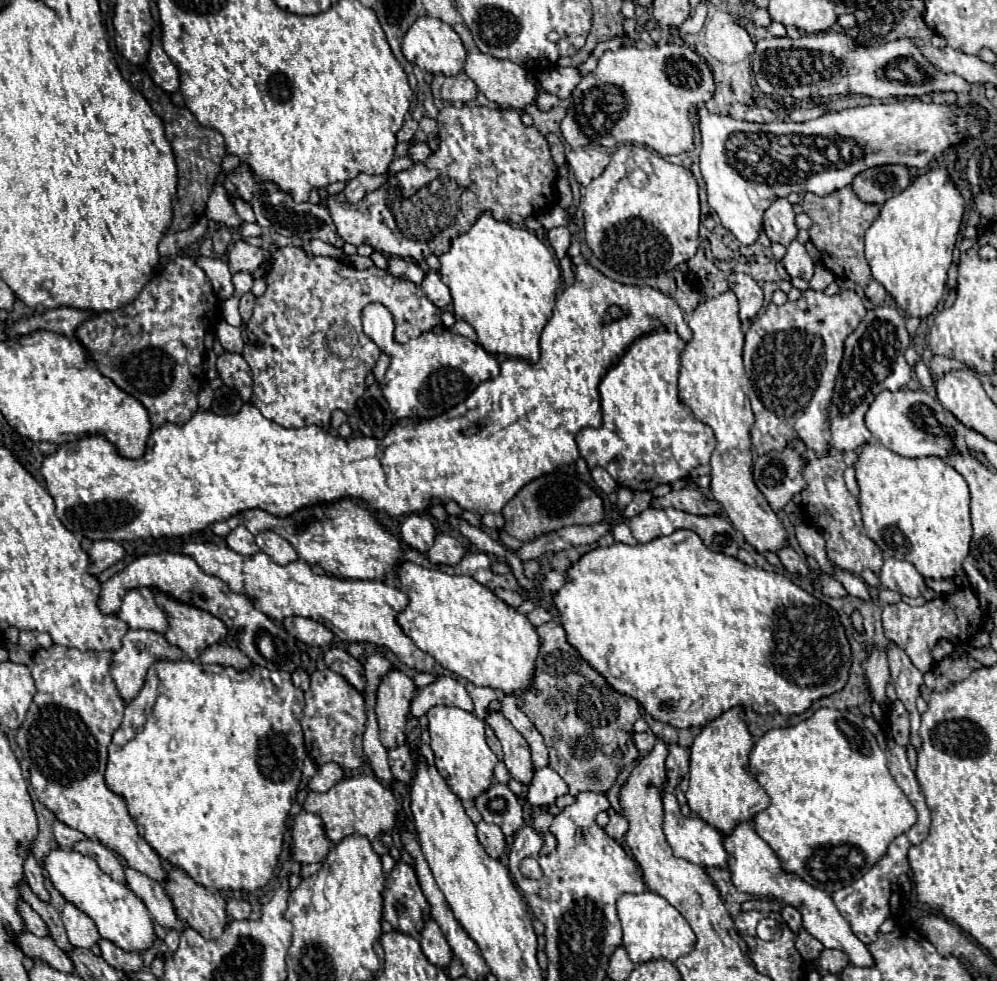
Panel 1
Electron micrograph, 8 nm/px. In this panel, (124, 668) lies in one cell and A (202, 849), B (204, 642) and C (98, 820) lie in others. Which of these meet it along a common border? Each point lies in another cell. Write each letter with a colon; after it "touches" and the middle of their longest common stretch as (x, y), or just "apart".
A: touches (147, 673)
B: touches (175, 645)
C: touches (113, 681)

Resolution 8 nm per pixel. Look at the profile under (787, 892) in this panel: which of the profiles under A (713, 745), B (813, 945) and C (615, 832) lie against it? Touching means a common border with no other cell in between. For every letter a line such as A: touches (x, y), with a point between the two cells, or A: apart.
A: touches (736, 825)
B: touches (813, 936)
C: apart

